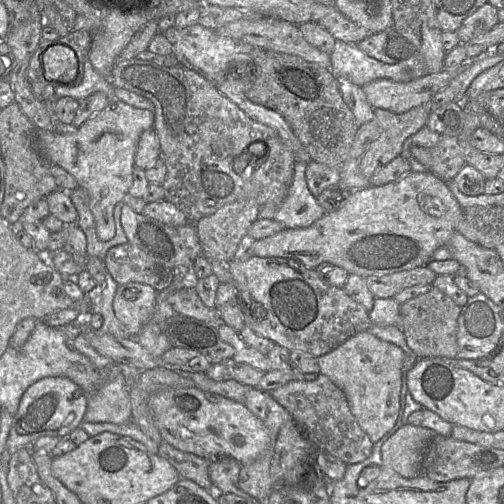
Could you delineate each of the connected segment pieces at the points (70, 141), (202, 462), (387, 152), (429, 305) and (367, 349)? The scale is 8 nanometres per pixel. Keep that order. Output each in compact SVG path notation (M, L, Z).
M113 99L78 129L71 127L67 132L35 130L33 142L38 152L51 165L58 165L73 175L79 188L86 191L101 241L115 236L114 208L123 202L133 183L138 142L144 131L153 128L154 119L152 111Z
M165 441L159 444L157 455L166 459L177 470L181 479L191 480L207 491L211 488L208 469L212 461L176 449Z
M431 100L404 113L374 109L380 133L363 155L359 169L368 179L382 166L401 155L404 141L427 124Z
M431 287L427 293L400 305L400 328L408 347L418 359L457 358L457 331L460 312L460 306L434 287Z
M363 331L317 358L320 374L327 376L344 392L351 413L373 443L378 442L396 424L405 357L400 347Z

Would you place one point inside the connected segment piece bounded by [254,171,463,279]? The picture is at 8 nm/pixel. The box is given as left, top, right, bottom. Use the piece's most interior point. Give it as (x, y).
(379, 230)

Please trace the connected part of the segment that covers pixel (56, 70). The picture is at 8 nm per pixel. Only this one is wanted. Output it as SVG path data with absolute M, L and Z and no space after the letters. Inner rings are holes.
M64 44L50 47L43 56L44 74L54 87L73 86L79 74L79 60L76 52Z

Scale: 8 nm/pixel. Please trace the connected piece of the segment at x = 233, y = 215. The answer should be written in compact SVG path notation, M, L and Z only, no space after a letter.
M255 199L236 200L198 220L194 225L202 254L212 262L231 262L242 238L259 219L259 212L260 205Z

